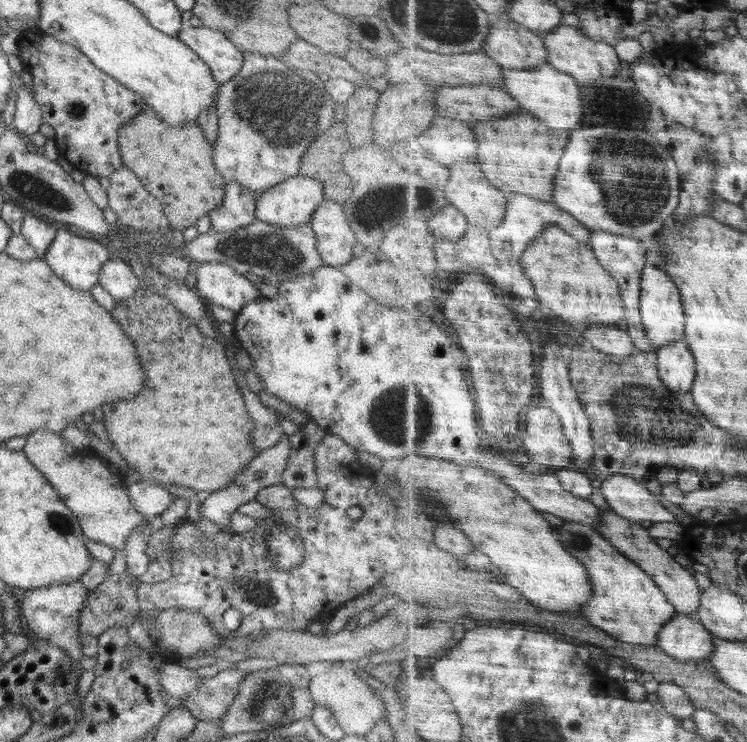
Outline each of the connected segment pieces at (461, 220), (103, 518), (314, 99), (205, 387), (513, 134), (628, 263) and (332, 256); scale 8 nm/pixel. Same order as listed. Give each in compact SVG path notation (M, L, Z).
M450 206L442 210L440 214L433 216L429 224L436 238L442 240L458 241L468 232L468 218L464 212L460 212L456 206Z
M36 430L26 438L22 451L56 489L64 504L76 515L86 538L122 552L132 530L140 530L144 526L148 516L132 505L128 495L128 483L124 483L119 476L116 477L102 460L83 456L79 449L60 434Z
M244 50L240 72L232 80L222 83L216 97L218 138L212 145L212 159L216 170L227 181L236 181L260 196L264 190L298 175L300 162L308 146L326 130L336 127L334 108L337 104L327 92L319 74L291 67L274 55Z
M142 283L133 298L120 300L116 309L109 312L111 312L111 316L116 320L116 323L121 325L124 333L132 340L132 344L136 345L140 362L142 362L142 366L144 366L144 370L148 374L146 388L136 398L132 398L132 400L118 400L118 402L114 400L114 402L108 402L108 404L102 406L104 424L108 428L110 440L112 440L112 444L118 446L118 452L120 452L122 458L126 458L128 465L138 468L138 474L141 476L140 480L155 485L181 484L182 486L192 488L194 491L205 490L211 492L222 490L228 484L232 484L232 480L236 478L236 474L242 472L242 470L246 470L248 464L250 464L250 460L259 452L252 448L252 444L250 444L252 442L252 416L246 410L242 392L238 392L240 388L236 386L236 380L234 380L232 368L235 368L235 366L232 364L233 359L230 356L227 343L220 341L219 338L207 338L201 334L196 323L185 318L174 306L171 306L171 303L166 298L153 294Z
M529 113L478 122L474 130L480 138L480 164L496 186L507 194L522 192L554 203L556 174L560 172L562 156L566 154L566 146L572 138L570 130L554 130L547 122Z
M594 231L592 234L591 245L600 262L604 264L606 270L609 270L621 285L623 298L627 305L628 332L634 339L634 345L639 351L651 352L655 346L652 346L652 339L648 335L647 327L643 322L643 311L641 310L641 299L643 298L643 276L647 268L647 256L649 251L649 241L624 236L623 234L614 234L606 231Z
M325 198L314 210L309 222L316 233L316 249L323 264L341 267L353 258L356 235L344 215L341 202Z

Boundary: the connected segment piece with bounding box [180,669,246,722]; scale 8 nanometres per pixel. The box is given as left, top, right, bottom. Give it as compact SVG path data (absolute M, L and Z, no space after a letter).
M238 669L219 671L214 677L203 679L198 690L194 690L180 706L188 709L197 719L218 722L234 702L238 684L244 678L246 673Z

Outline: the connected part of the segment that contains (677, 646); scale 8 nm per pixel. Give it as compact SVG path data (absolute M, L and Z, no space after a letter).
M679 612L660 634L658 646L679 659L705 662L716 652L714 636L700 616Z

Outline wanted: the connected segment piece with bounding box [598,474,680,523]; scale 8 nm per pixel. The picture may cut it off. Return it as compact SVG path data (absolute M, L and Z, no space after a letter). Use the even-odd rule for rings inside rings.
M614 474L598 484L611 508L630 520L641 522L680 522L644 482L626 474Z

